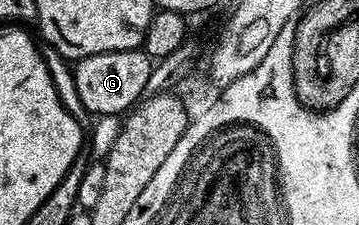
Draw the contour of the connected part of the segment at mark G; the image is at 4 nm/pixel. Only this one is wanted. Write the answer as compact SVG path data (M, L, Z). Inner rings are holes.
M135 48L82 58L75 61L72 74L82 106L88 114L93 117L120 116L127 113L145 95L144 87L146 82L150 82L153 67L153 57L140 48Z

